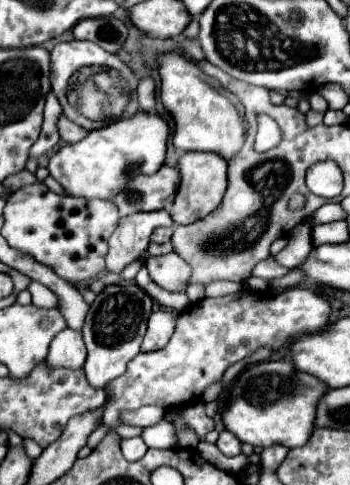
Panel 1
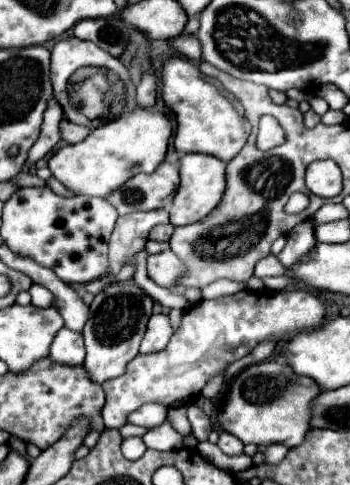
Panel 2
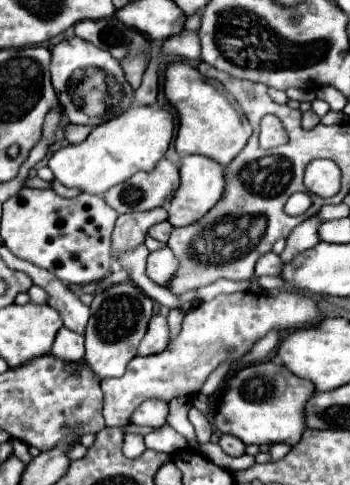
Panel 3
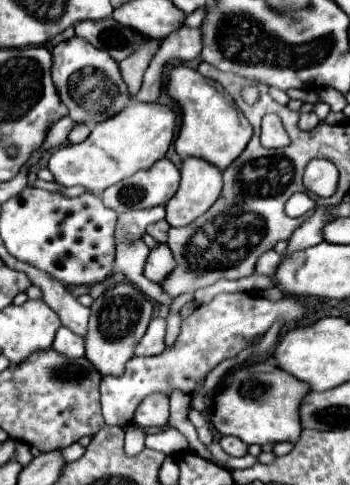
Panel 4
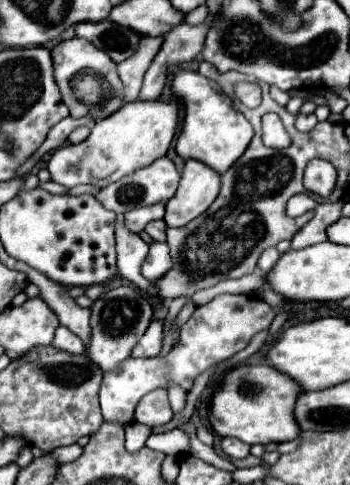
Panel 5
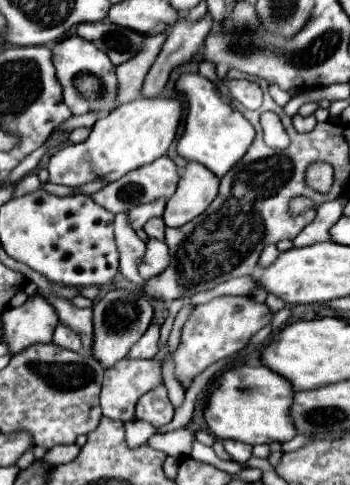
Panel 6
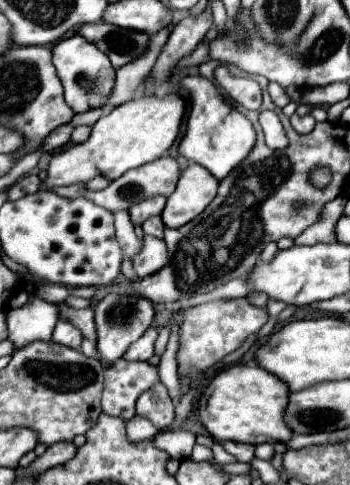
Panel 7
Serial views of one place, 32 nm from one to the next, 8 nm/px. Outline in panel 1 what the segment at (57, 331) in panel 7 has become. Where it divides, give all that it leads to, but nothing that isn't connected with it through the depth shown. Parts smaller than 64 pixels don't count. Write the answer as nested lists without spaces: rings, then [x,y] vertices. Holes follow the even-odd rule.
[[[64,328],[64,332],[60,332],[52,344],[50,344],[50,352],[46,356],[48,366],[52,368],[82,368],[86,360],[86,348],[84,348],[84,340],[80,336],[80,332]]]

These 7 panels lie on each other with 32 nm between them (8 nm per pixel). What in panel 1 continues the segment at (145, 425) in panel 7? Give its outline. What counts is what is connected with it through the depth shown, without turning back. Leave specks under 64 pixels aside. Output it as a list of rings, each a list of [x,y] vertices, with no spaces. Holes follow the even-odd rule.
[[[128,438],[128,440],[122,440],[122,454],[126,460],[140,460],[144,454],[146,454],[148,446],[144,444],[142,438]]]

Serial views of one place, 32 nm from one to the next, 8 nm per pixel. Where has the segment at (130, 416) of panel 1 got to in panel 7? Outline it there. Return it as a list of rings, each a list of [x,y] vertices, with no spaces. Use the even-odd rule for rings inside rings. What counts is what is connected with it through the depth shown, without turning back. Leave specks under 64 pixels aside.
[[[162,382],[148,388],[136,402],[136,412],[146,416],[158,430],[166,430],[174,422],[174,404]]]

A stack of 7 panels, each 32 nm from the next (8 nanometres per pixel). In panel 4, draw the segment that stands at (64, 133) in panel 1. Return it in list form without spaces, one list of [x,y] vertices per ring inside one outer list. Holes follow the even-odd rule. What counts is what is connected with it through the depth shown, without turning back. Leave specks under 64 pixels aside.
[[[78,124],[78,126],[68,134],[68,140],[70,140],[70,144],[78,144],[78,142],[82,142],[84,138],[88,138],[88,134],[90,134],[90,126]]]

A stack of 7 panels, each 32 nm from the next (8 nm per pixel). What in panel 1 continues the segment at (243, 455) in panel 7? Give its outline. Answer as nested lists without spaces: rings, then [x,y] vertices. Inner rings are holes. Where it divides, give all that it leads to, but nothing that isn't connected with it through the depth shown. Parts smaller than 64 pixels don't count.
[[[222,430],[220,432],[220,438],[218,438],[216,446],[226,456],[238,456],[238,454],[242,454],[242,442],[232,432],[228,432],[228,430]]]

